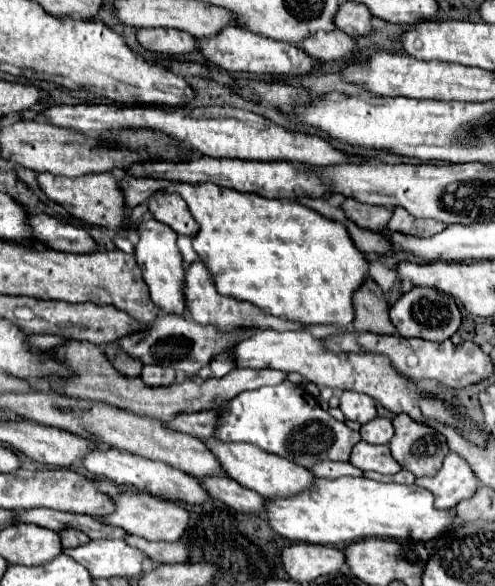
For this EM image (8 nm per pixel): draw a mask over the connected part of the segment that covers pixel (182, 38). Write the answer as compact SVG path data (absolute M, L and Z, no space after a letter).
M164 27L140 29L138 41L144 49L164 55L180 55L198 49L198 41L190 33L180 29L164 29Z

